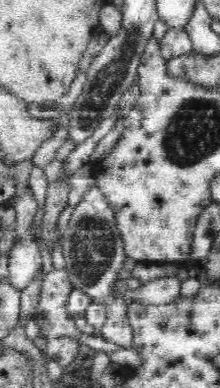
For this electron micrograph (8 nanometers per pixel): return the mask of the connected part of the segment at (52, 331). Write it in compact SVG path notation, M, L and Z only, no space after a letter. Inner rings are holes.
M54 268L42 278L38 306L32 314L38 320L40 336L47 339L80 336L67 303L74 289L65 268Z

